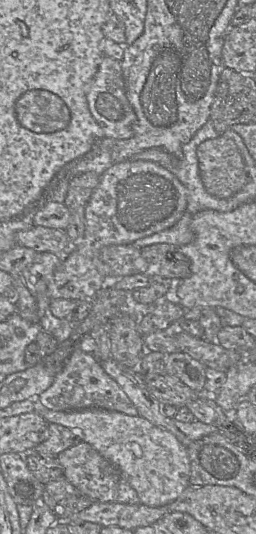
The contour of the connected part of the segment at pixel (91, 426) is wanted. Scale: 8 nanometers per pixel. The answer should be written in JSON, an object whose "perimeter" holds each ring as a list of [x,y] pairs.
{"perimeter":[[[35,396],[35,411],[40,413],[47,423],[59,424],[74,431],[80,440],[89,444],[103,458],[115,466],[126,482],[137,493],[141,504],[148,507],[161,507],[176,500],[189,486],[190,461],[187,448],[170,432],[155,426],[147,419],[137,415],[130,416],[117,411],[89,408],[74,411],[53,411],[43,407]]]}

